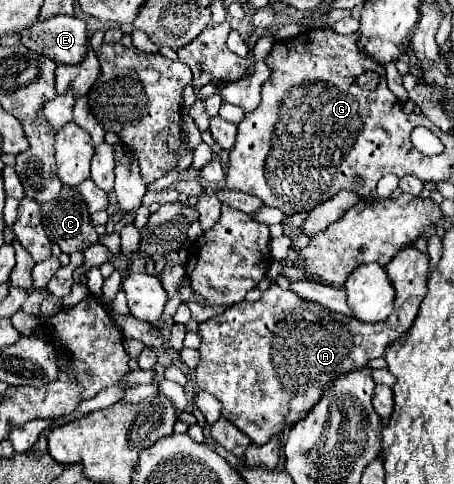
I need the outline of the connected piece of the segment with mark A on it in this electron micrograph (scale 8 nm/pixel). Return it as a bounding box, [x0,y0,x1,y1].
[195,245,429,445]

